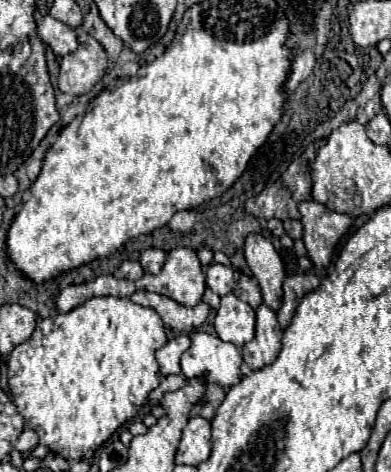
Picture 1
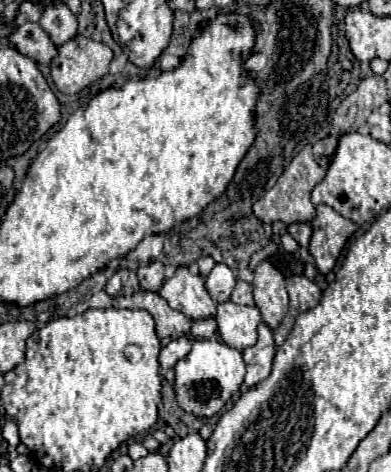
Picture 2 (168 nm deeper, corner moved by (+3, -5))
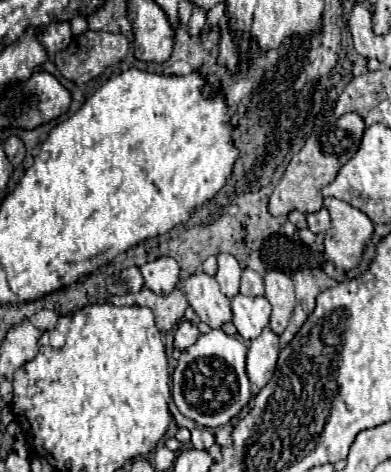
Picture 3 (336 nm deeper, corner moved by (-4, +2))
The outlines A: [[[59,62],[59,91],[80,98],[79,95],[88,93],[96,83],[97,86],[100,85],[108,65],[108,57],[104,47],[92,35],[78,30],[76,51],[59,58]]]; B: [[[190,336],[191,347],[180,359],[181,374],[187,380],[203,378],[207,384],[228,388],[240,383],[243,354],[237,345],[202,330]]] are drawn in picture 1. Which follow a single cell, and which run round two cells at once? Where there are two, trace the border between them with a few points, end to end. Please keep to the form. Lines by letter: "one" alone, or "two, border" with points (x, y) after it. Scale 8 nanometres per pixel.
A: one
B: one

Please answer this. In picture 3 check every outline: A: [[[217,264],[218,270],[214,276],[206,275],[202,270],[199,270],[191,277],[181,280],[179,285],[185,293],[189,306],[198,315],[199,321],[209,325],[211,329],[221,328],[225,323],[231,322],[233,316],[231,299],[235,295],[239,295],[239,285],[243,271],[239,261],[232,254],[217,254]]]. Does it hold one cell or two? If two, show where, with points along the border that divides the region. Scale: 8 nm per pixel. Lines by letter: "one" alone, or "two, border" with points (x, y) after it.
A: two, border (213, 276), (218, 287), (230, 299)

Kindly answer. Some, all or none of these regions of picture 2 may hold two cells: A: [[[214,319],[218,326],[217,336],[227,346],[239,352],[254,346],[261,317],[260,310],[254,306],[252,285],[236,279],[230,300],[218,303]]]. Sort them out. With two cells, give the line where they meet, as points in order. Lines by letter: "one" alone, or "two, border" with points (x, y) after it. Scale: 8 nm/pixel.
A: two, border (230, 300), (240, 304), (253, 305)

